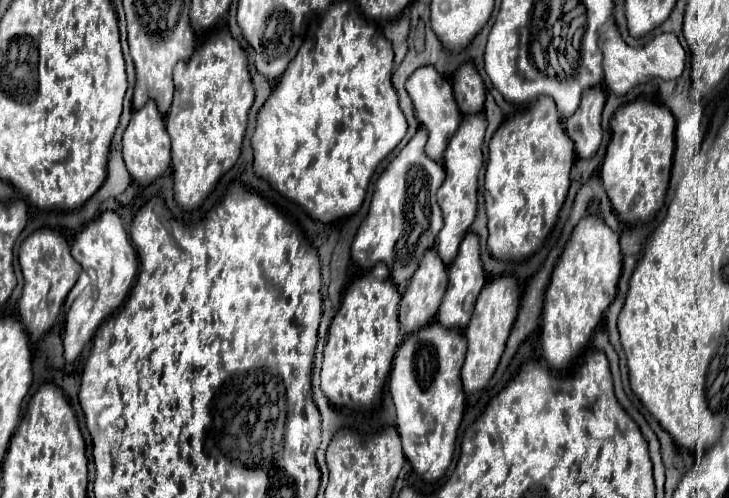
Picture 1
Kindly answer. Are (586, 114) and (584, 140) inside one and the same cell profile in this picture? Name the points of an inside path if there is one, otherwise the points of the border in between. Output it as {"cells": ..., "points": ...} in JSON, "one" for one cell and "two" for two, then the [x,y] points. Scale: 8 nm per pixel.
{"cells":"one","points":[[585,127]]}

